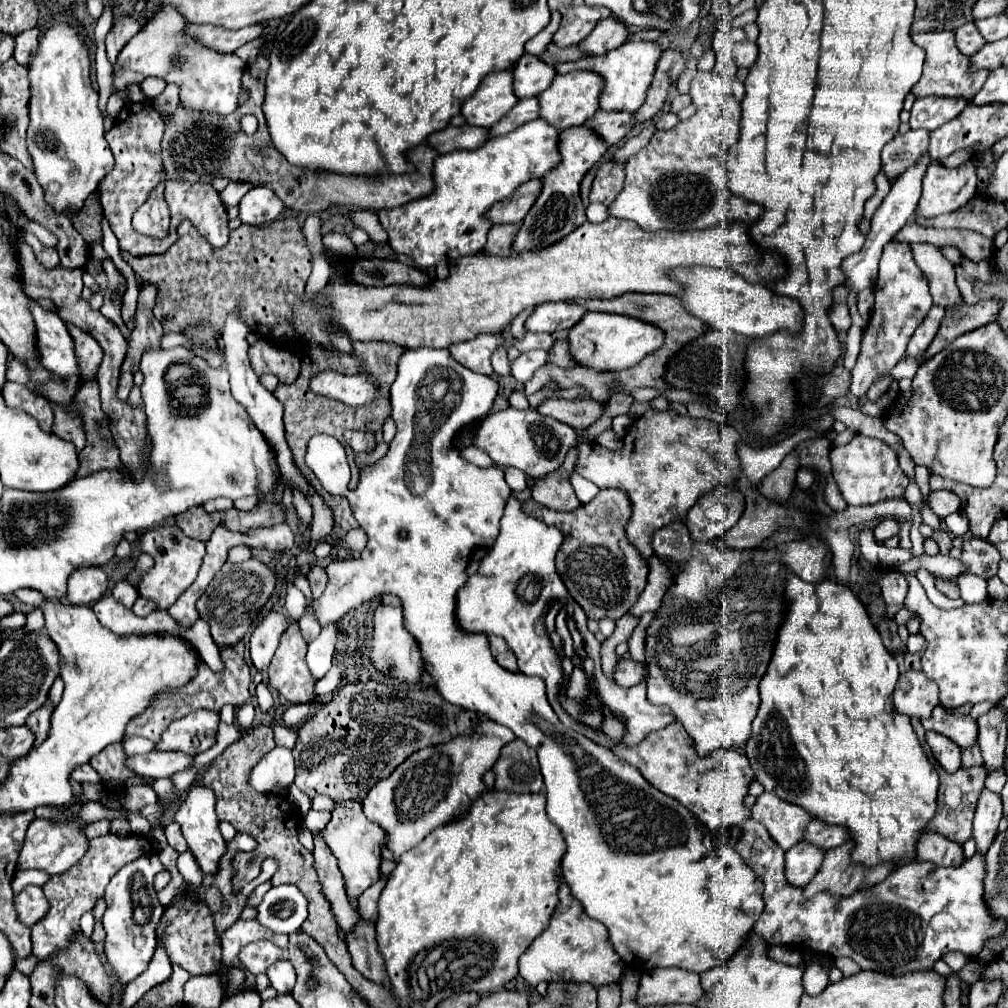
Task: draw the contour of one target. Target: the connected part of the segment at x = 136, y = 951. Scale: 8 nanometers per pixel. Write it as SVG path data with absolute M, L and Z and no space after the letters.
M157 854L141 856L135 862L125 864L105 888L107 912L101 920L107 932L105 958L121 984L131 982L141 972L145 972L155 952L155 930L159 926L159 920L165 908L159 904L157 892L153 890L153 876L161 870L163 870L163 864L159 862Z

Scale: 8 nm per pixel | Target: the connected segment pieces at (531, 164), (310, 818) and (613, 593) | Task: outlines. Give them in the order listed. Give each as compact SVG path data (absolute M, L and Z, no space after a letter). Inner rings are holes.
M543 118L531 120L517 130L487 140L477 150L457 150L451 154L441 154L435 160L435 190L433 194L413 200L405 206L393 208L393 210L381 210L377 212L381 226L389 234L389 244L397 254L405 254L413 258L413 264L417 268L433 268L439 260L453 262L465 254L481 252L487 244L487 232L491 230L491 222L487 218L487 212L497 204L513 196L513 192L533 178L543 178L557 162L561 162L561 154L557 148L561 130L555 126L549 126Z
M309 810L309 814L305 816L305 824L309 830L323 830L323 826L329 822L331 812L317 812L317 810Z
M605 488L575 512L555 512L539 506L535 500L525 502L525 510L537 518L541 516L543 522L557 526L565 534L557 552L557 572L587 618L617 620L631 610L647 584L649 566L625 534L625 526L631 518L631 500L625 490Z

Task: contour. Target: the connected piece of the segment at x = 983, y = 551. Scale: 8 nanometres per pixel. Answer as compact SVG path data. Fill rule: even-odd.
M967 538L965 550L959 558L959 562L965 566L965 572L981 576L985 580L993 578L999 568L1001 554L995 544L981 540L981 538Z

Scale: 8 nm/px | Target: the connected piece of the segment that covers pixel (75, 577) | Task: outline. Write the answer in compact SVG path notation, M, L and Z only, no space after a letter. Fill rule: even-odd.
M77 568L67 582L67 600L71 604L95 604L109 590L109 578L103 568Z

